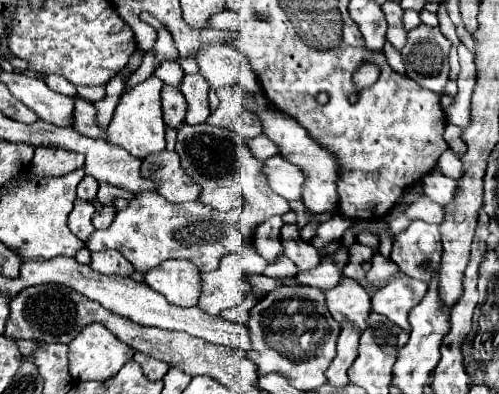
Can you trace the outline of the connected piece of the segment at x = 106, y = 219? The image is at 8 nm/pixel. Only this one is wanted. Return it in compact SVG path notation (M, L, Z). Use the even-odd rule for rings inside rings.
M103 205L101 211L93 215L93 225L95 225L95 229L107 229L107 227L113 223L115 215L117 215L115 205Z

